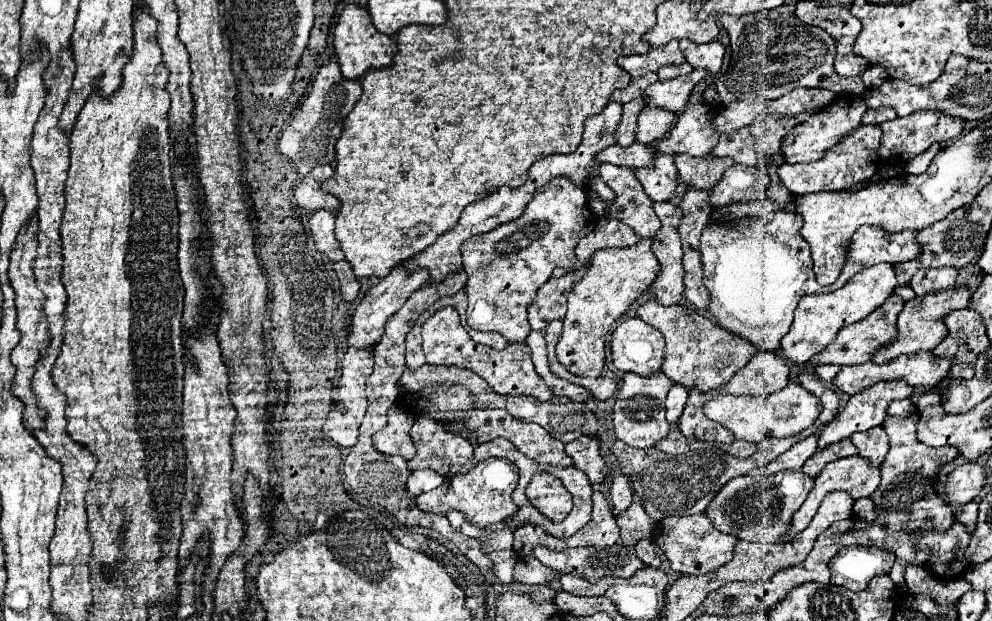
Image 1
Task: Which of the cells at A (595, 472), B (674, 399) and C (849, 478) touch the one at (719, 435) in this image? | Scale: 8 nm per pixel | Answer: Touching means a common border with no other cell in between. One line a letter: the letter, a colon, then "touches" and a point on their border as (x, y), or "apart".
A: apart
B: touches (683, 407)
C: apart

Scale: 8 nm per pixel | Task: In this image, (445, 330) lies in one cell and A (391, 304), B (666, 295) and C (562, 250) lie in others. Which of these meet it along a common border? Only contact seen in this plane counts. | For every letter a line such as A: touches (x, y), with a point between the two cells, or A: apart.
A: apart
B: apart
C: touches (517, 342)

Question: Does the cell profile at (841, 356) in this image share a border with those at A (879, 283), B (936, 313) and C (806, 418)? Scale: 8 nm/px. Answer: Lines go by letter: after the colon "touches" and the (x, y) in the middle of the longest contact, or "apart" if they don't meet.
A: touches (849, 324)
B: touches (896, 329)
C: apart

